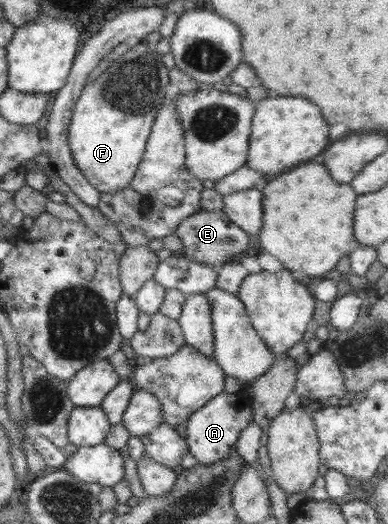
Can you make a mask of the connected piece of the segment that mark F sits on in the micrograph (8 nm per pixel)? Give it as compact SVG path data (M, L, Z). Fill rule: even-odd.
M142 41L80 92L68 126L68 143L76 165L101 193L128 188L136 174L154 119L172 89L162 57Z

